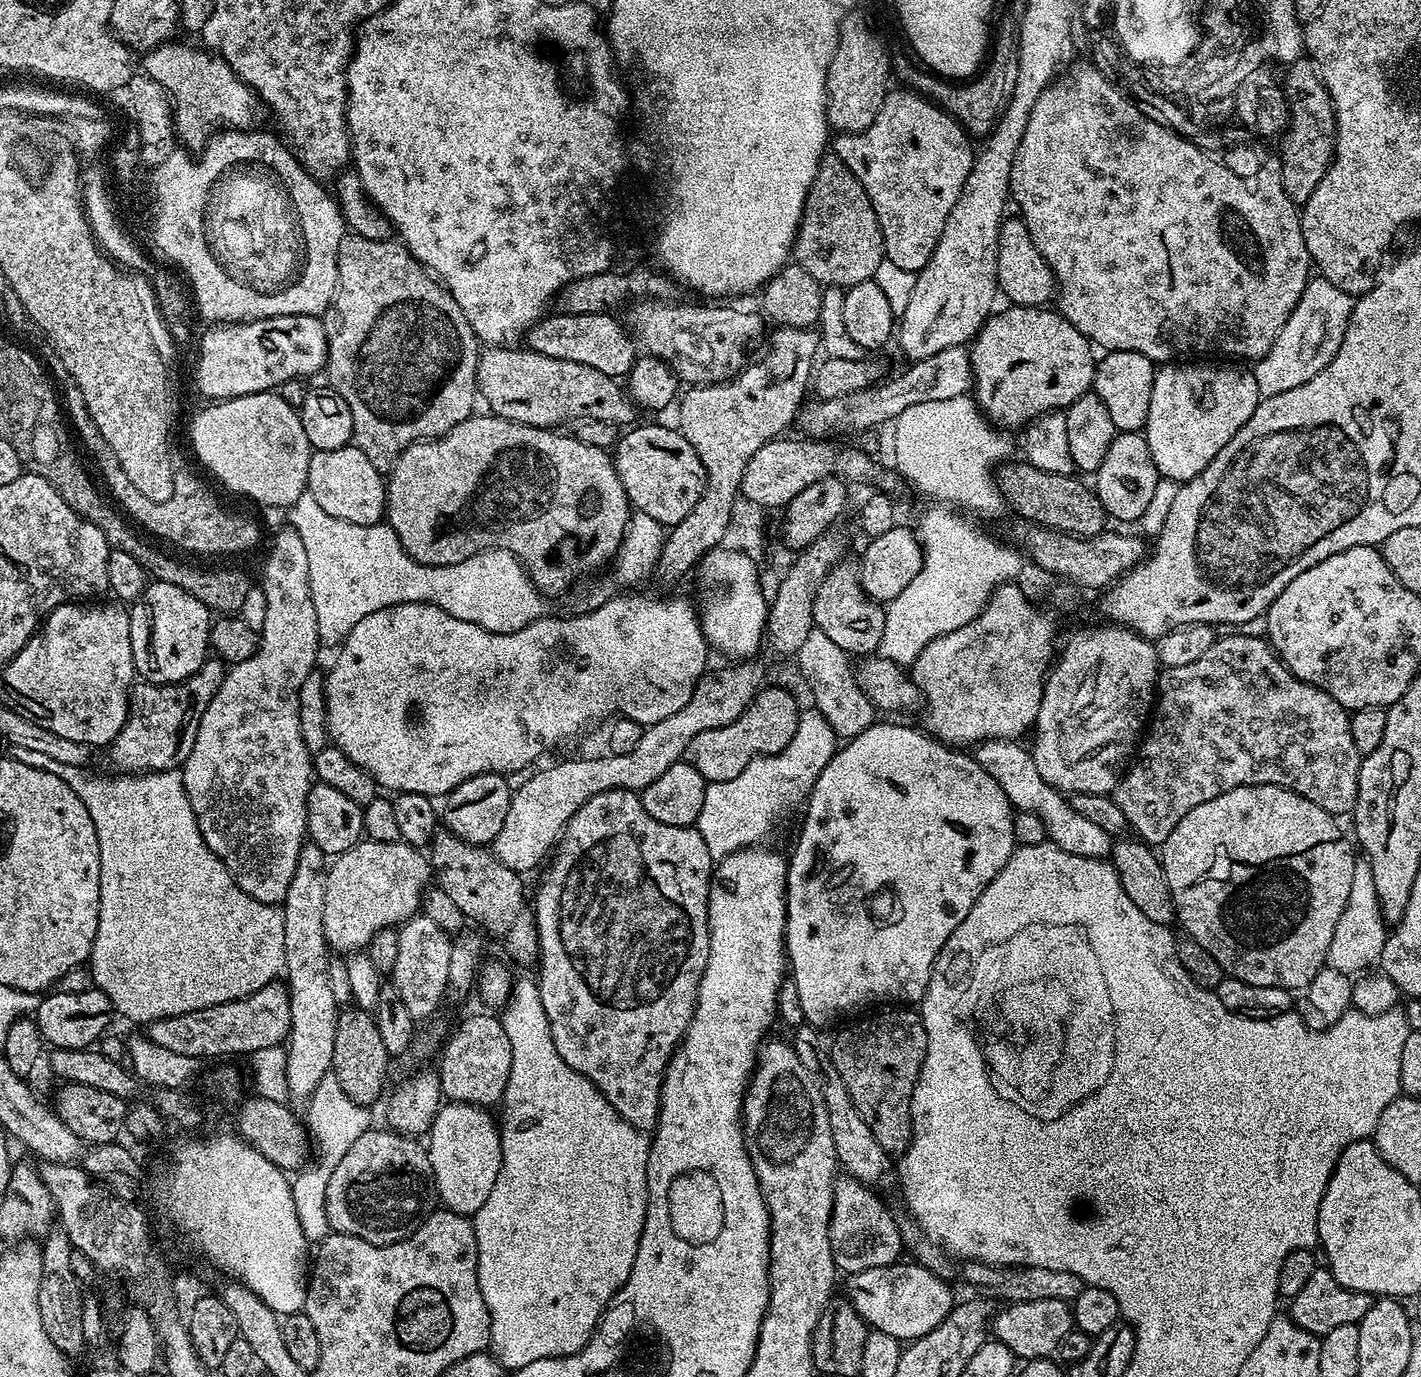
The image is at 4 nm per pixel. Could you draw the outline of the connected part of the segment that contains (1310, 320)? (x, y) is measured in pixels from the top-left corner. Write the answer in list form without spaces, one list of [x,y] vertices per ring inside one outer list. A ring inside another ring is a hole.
[[[1311,277],[1302,298],[1279,331],[1274,346],[1253,365],[1252,371],[1261,397],[1292,390],[1310,381],[1330,364],[1345,337],[1354,304],[1355,299],[1348,292],[1339,290],[1328,279]]]

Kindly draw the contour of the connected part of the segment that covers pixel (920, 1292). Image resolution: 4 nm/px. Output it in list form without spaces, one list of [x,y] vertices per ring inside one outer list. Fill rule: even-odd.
[[[897,1262],[886,1266],[874,1266],[847,1277],[846,1299],[868,1325],[869,1329],[890,1334],[890,1338],[911,1342],[930,1334],[946,1314],[954,1307],[952,1288],[936,1272],[920,1264]]]

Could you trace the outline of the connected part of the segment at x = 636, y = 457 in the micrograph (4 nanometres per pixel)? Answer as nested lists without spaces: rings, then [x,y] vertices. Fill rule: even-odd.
[[[664,424],[636,427],[629,427],[616,441],[614,449],[616,473],[622,482],[622,490],[626,490],[628,503],[636,512],[654,518],[659,524],[671,526],[682,522],[682,518],[698,506],[698,498],[702,498],[708,485],[702,458],[698,458],[694,446],[690,446],[675,427],[667,428]]]

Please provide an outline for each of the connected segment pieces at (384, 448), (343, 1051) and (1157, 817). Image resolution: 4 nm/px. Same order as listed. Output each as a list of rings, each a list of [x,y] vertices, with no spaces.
[[[346,234],[338,246],[338,282],[336,283],[336,295],[332,298],[332,303],[328,305],[322,316],[326,338],[328,339],[328,372],[327,383],[342,398],[346,398],[346,406],[350,406],[350,415],[354,417],[354,430],[352,431],[352,444],[374,466],[381,470],[391,469],[396,459],[405,452],[411,444],[418,443],[419,440],[436,440],[440,436],[445,436],[458,422],[462,422],[467,416],[473,415],[472,408],[478,404],[478,389],[476,386],[476,371],[482,351],[481,341],[477,340],[470,322],[466,322],[466,314],[462,314],[462,306],[454,302],[447,288],[414,258],[414,254],[409,250],[407,244],[399,239],[375,241],[373,238],[364,238],[355,234]]]
[[[345,1007],[336,1023],[331,1075],[342,1082],[342,1090],[346,1090],[346,1096],[354,1098],[354,1102],[359,1104],[372,1106],[380,1095],[385,1095],[388,1063],[390,1057],[386,1045],[382,1043],[382,1034],[378,1034],[375,1015],[367,1008]]]
[[[1263,635],[1260,636],[1224,636],[1216,638],[1202,657],[1186,666],[1165,667],[1158,676],[1158,695],[1154,700],[1154,715],[1150,727],[1138,748],[1138,755],[1131,761],[1130,767],[1116,783],[1114,799],[1118,802],[1122,814],[1126,814],[1129,829],[1149,846],[1159,846],[1170,838],[1170,830],[1194,810],[1194,806],[1202,806],[1202,802],[1210,802],[1210,798],[1218,798],[1218,794],[1226,794],[1226,790],[1234,790],[1238,786],[1251,784],[1273,784],[1298,793],[1302,798],[1310,798],[1314,806],[1322,806],[1330,815],[1344,818],[1352,811],[1358,798],[1358,774],[1360,773],[1361,755],[1358,746],[1354,746],[1354,737],[1350,734],[1349,709],[1343,708],[1330,694],[1294,678],[1290,670],[1281,662],[1272,650],[1271,644]]]

